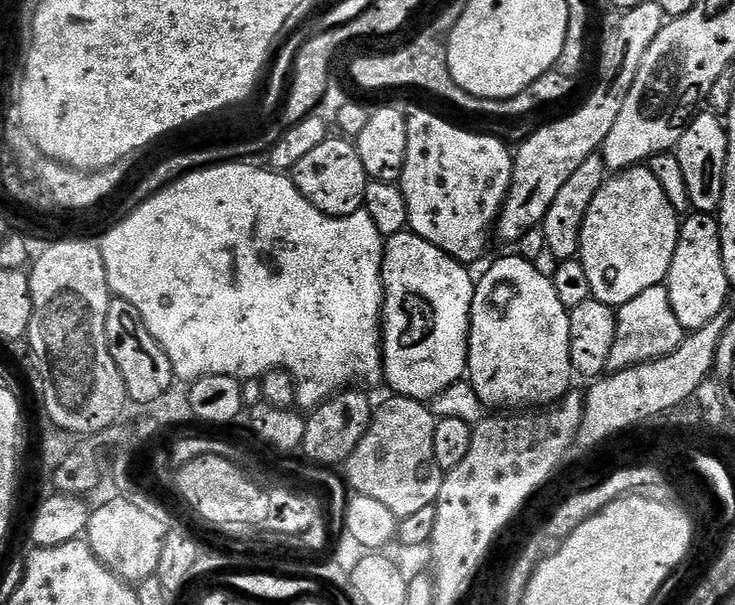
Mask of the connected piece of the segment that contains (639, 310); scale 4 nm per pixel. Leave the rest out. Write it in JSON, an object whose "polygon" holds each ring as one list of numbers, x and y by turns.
{"polygon":[[659,284,650,290,642,290,638,298,630,298,630,302,620,305,617,311,616,333,608,359,608,372,621,372,624,368,634,367,635,364,649,364,651,360,660,360,678,350,685,335,682,322,678,322,678,317,670,306,667,287]]}

